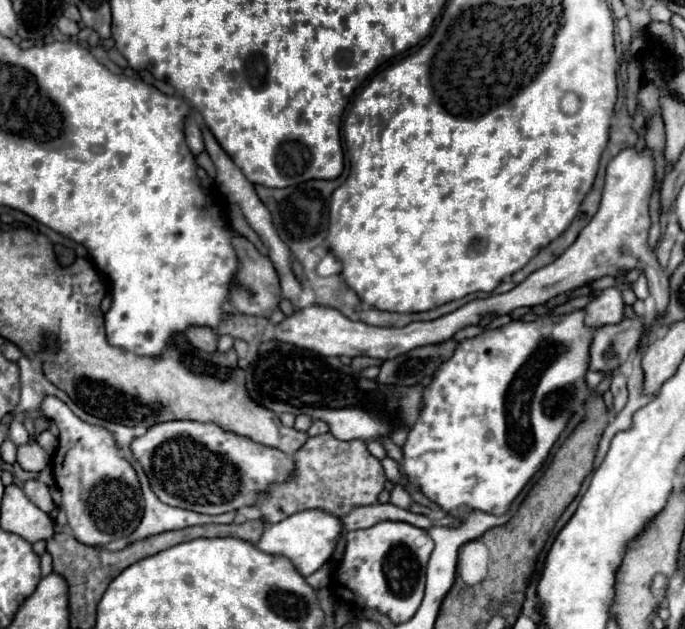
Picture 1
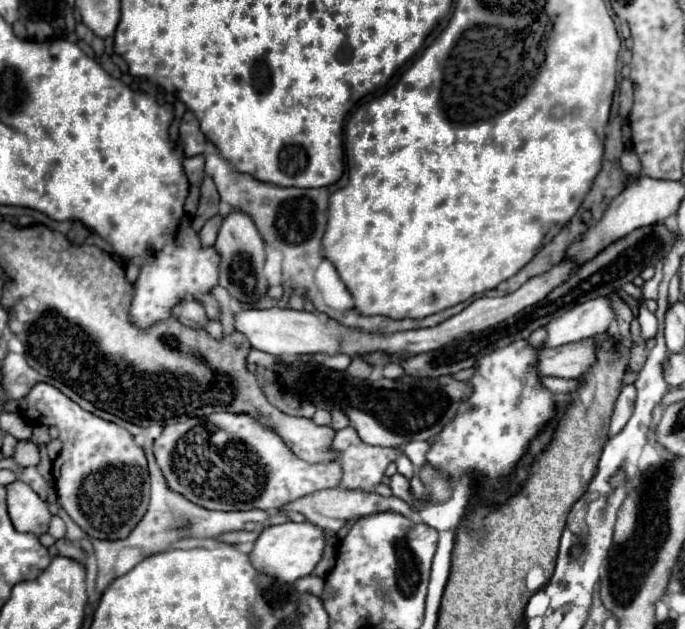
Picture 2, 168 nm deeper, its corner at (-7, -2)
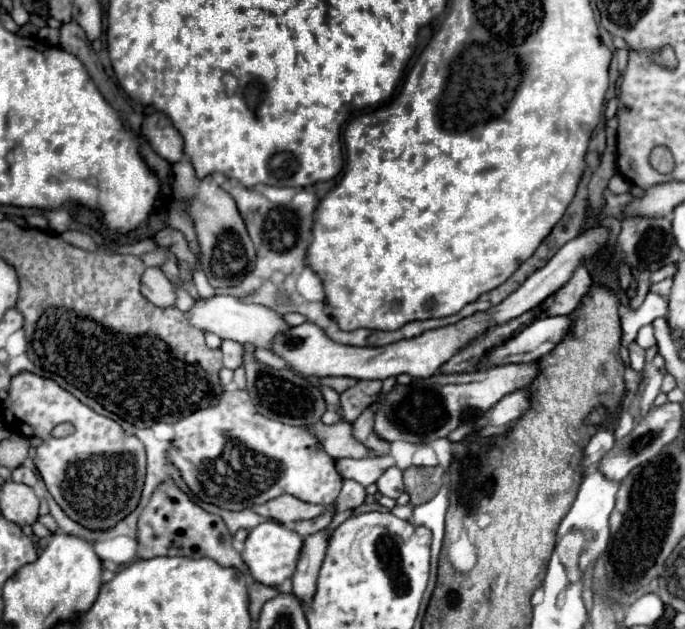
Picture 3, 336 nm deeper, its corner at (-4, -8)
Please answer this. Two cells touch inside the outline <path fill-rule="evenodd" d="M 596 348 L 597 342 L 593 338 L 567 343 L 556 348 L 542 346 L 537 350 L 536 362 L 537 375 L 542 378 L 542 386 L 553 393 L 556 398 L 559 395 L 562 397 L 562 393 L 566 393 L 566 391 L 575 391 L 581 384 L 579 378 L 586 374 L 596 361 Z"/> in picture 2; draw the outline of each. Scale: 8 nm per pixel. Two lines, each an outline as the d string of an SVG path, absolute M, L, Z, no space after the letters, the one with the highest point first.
M593 339L567 343L556 348L537 350L537 375L579 380L596 361L597 342Z
M546 377L541 380L541 384L557 398L559 395L562 397L562 393L566 393L566 391L575 391L575 389L579 388L581 381Z

